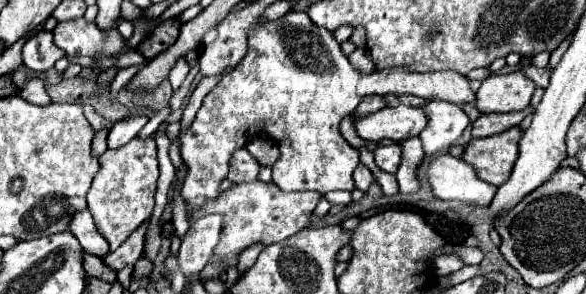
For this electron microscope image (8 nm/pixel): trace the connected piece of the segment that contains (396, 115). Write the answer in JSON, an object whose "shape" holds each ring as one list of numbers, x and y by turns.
{"shape":[[385,107,377,113,371,113,363,119,355,119,355,129,361,139,367,141,381,141,381,139,411,139,417,137,419,131,425,129,427,115,423,107]]}

